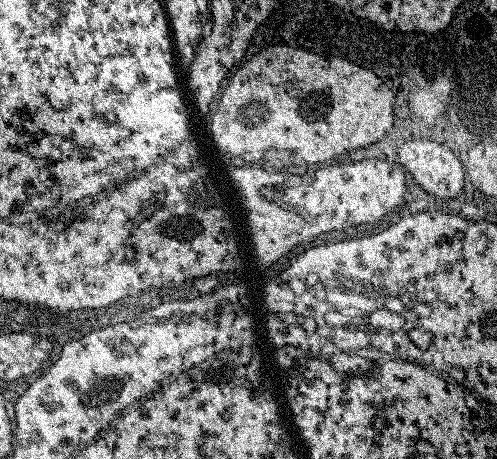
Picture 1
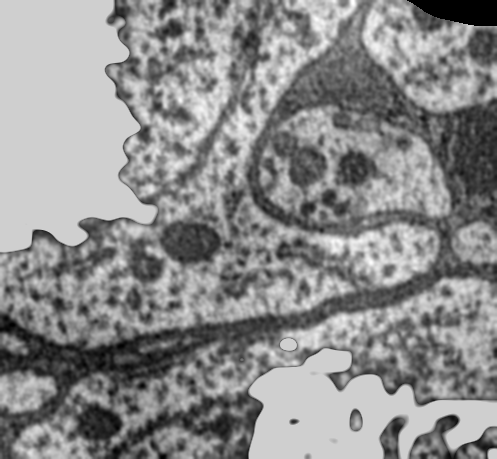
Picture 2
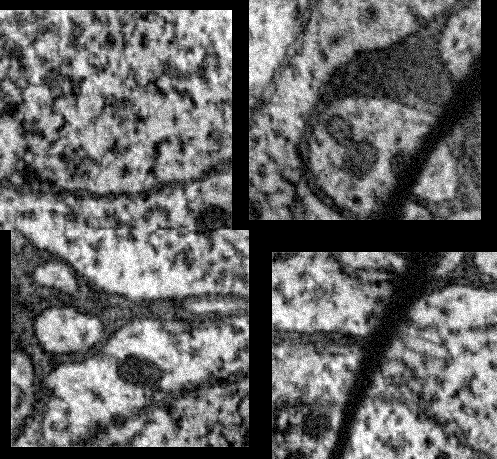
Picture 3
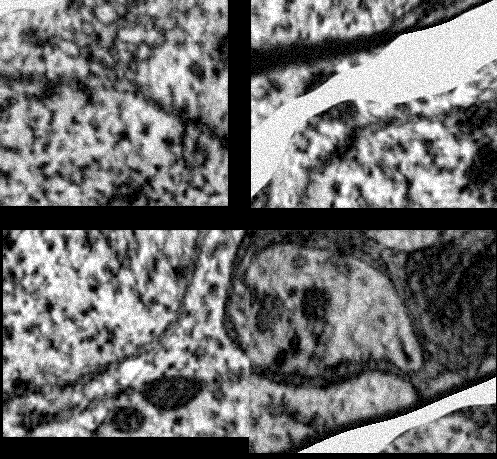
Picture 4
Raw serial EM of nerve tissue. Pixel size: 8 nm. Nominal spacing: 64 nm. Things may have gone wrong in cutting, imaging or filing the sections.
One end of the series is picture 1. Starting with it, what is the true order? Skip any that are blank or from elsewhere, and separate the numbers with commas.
1, 4, 2, 3

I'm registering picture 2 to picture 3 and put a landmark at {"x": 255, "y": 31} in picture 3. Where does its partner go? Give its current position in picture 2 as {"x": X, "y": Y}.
{"x": 202, "y": 66}

